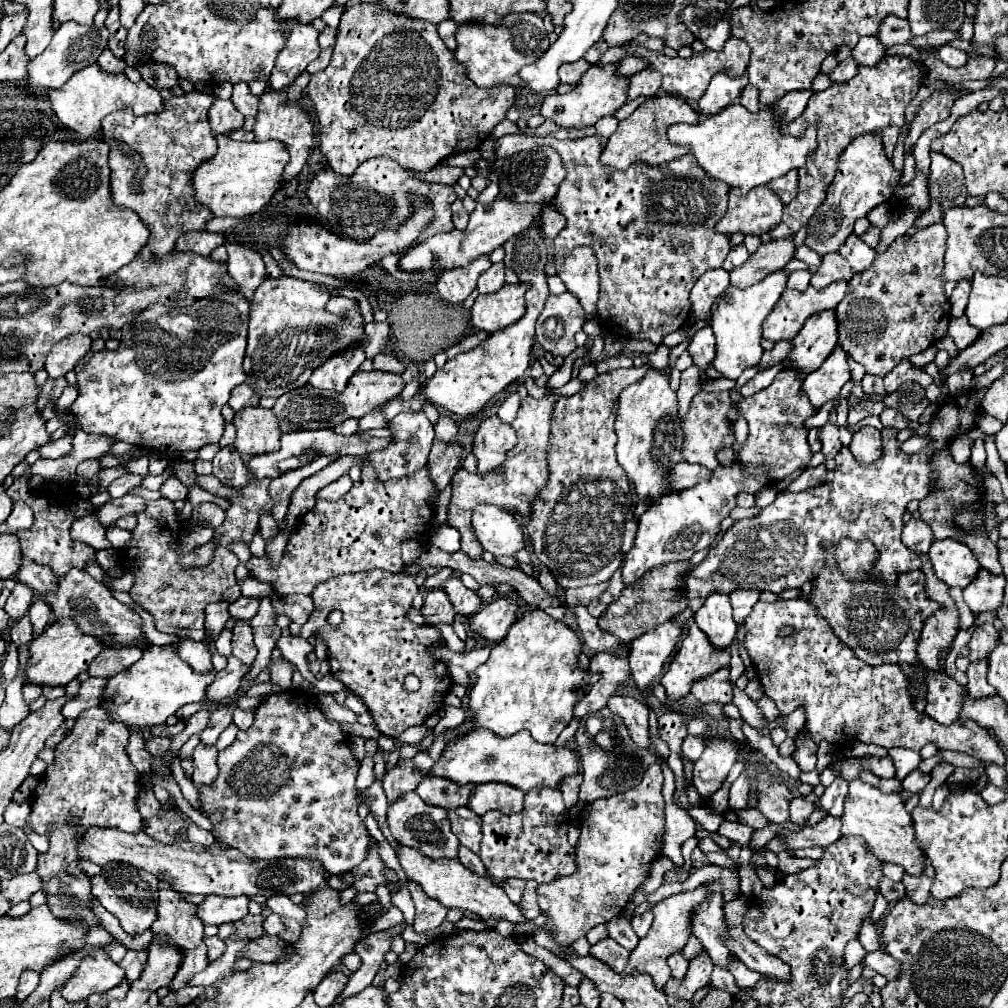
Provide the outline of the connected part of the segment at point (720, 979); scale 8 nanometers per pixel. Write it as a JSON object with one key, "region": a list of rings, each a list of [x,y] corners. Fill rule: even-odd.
{"region":[[[714,967],[711,976],[711,985],[714,988],[728,992],[732,997],[737,998],[741,994],[741,988],[737,986],[731,973],[723,968]]]}

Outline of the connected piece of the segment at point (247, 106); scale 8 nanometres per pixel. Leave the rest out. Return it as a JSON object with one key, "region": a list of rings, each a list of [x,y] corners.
{"region":[[[238,82],[234,84],[234,92],[232,92],[232,102],[236,104],[236,108],[248,118],[256,118],[258,116],[258,96],[254,96],[252,92],[248,92],[248,84],[246,82]]]}

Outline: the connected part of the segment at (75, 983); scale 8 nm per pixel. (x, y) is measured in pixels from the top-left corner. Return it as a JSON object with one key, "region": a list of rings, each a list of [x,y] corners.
{"region":[[[94,950],[94,954],[82,958],[78,970],[62,988],[62,996],[68,1002],[88,1000],[90,994],[108,992],[110,988],[118,986],[122,980],[124,972],[118,968],[118,964],[112,962],[110,956],[104,954],[102,950]]]}

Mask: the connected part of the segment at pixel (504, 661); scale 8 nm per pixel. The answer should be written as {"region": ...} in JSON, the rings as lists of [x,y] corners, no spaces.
{"region":[[[542,610],[524,612],[508,636],[492,648],[490,658],[476,670],[476,684],[470,690],[468,708],[474,714],[474,728],[516,734],[530,730],[542,744],[554,744],[574,716],[574,704],[584,694],[586,672],[578,668],[580,638],[560,620]]]}

